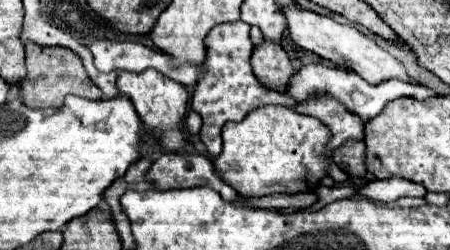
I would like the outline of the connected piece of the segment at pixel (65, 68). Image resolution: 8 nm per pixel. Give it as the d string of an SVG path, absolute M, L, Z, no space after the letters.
M35 43L25 45L25 55L27 55L27 75L19 83L19 93L21 99L27 107L31 109L43 109L43 107L57 107L63 103L63 97L73 93L79 97L87 99L101 99L103 93L95 83L91 83L79 55L75 55L67 47L41 47Z

